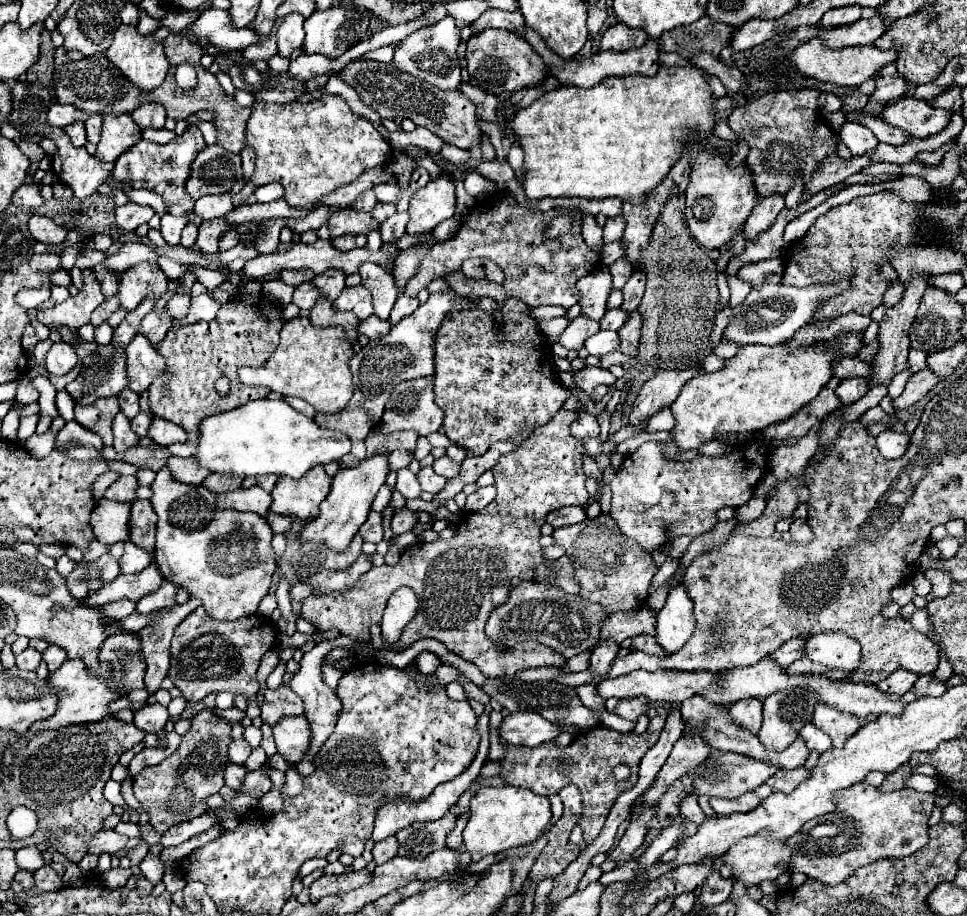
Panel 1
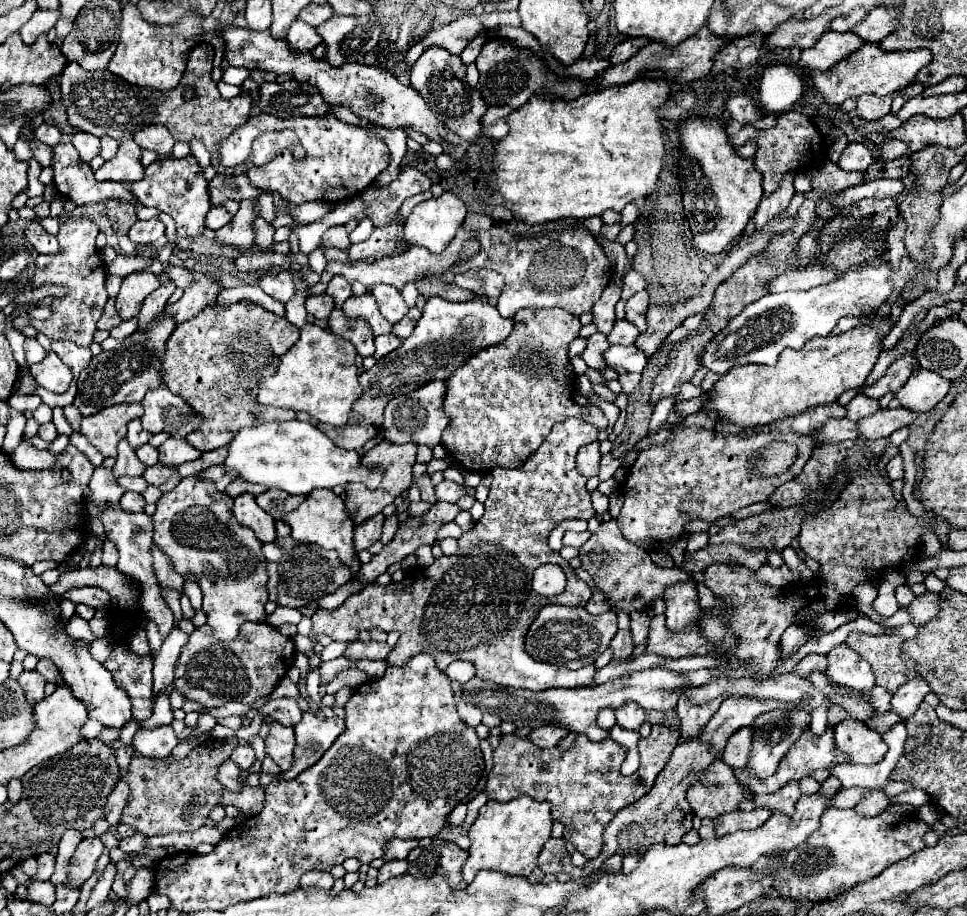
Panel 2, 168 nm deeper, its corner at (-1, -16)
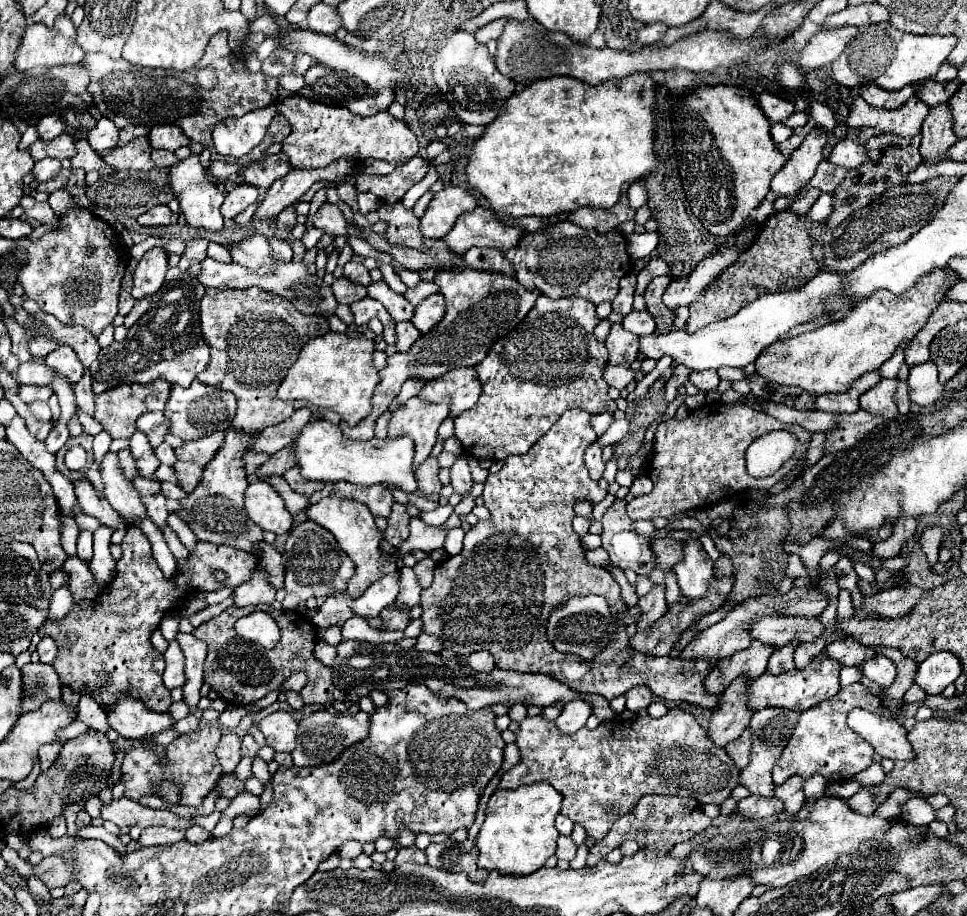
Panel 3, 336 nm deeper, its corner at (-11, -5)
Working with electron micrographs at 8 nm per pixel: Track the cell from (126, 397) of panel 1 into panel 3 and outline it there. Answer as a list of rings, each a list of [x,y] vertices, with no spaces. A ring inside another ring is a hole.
[[[161,411],[145,413],[137,419],[137,429],[143,431],[149,437],[153,449],[157,449],[163,443],[165,435],[169,433],[169,419],[165,419],[165,415]]]

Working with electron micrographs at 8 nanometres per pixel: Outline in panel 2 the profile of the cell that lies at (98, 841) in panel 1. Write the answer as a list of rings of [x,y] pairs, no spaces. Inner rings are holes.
[[[83,838],[81,840],[81,844],[77,846],[77,850],[71,858],[71,864],[69,864],[69,878],[71,878],[69,886],[77,888],[95,872],[97,858],[103,854],[103,850],[105,850],[105,846],[99,838]]]

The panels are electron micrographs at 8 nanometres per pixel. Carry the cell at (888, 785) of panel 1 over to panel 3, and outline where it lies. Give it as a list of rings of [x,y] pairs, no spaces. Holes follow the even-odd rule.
[[[859,789],[853,797],[847,799],[847,805],[855,811],[855,813],[861,813],[861,815],[873,815],[873,811],[877,809],[877,803],[873,799],[871,793],[867,793],[865,789]]]

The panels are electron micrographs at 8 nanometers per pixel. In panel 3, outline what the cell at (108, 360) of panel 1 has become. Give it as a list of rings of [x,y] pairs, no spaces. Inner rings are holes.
[[[175,267],[169,269],[163,287],[151,299],[151,309],[127,331],[123,341],[113,341],[107,349],[101,349],[91,363],[89,371],[95,395],[123,383],[149,383],[155,379],[189,387],[197,373],[205,371],[209,363],[209,347],[205,345],[199,327],[199,307],[205,291],[207,289],[197,281],[197,275]]]

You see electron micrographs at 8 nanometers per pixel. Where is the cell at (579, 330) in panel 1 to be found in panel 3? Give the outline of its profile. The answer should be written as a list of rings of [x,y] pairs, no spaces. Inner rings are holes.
[[[613,323],[611,331],[605,339],[607,351],[609,351],[609,363],[619,365],[619,363],[633,363],[639,355],[639,337],[629,333],[621,323]]]

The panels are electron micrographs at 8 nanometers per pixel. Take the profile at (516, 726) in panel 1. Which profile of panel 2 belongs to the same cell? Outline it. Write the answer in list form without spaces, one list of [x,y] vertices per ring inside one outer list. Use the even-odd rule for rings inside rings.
[[[541,726],[535,728],[529,734],[529,740],[537,746],[537,748],[555,748],[559,744],[561,738],[565,738],[569,734],[567,728],[559,728],[559,726]]]

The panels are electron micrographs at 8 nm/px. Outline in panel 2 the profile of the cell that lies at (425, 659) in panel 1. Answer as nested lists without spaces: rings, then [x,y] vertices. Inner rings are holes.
[[[456,660],[453,664],[447,666],[445,674],[449,676],[451,682],[459,682],[459,684],[466,684],[476,674],[476,669],[471,662]]]

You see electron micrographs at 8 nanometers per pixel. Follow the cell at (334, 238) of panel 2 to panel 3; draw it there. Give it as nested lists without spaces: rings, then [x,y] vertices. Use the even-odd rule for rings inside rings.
[[[323,203],[317,213],[313,215],[313,225],[323,229],[331,235],[347,235],[347,221],[343,219],[343,213],[333,203]]]

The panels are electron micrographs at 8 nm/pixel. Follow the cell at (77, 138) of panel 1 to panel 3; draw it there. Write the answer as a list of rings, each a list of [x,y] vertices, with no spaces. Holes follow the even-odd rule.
[[[101,117],[97,121],[97,125],[89,131],[89,145],[95,151],[113,149],[113,147],[117,147],[117,141],[119,141],[119,129],[107,117]]]

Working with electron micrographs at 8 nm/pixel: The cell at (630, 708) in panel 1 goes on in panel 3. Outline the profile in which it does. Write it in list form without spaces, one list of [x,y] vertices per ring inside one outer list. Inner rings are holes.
[[[645,685],[629,689],[625,693],[625,697],[627,697],[627,709],[631,709],[635,713],[641,711],[641,709],[645,709],[653,701],[653,693],[651,693],[651,689],[645,689]]]

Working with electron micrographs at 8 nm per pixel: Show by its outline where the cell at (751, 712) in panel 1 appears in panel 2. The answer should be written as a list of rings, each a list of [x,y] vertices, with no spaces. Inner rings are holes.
[[[743,726],[729,738],[729,742],[723,750],[723,760],[731,768],[745,768],[749,762],[751,746],[753,746],[753,728]]]

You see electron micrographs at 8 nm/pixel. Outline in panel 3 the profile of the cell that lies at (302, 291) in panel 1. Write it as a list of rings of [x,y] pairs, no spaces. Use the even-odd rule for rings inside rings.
[[[345,277],[335,279],[331,287],[333,287],[333,293],[335,293],[337,301],[343,303],[343,305],[351,305],[351,303],[361,301],[361,299],[367,297],[367,287],[357,285],[357,283],[351,283],[351,281],[345,279]]]

